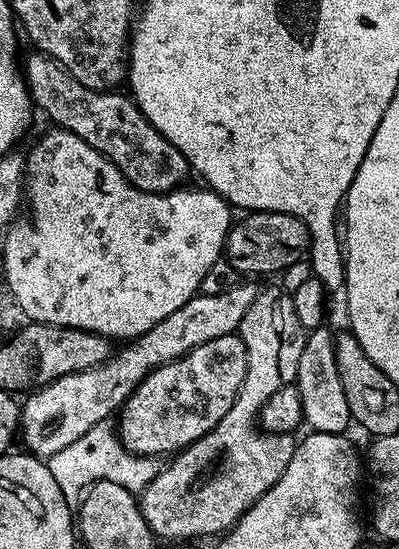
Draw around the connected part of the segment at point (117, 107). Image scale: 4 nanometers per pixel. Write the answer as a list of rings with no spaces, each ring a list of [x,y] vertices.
[[[31,52],[31,55],[28,56],[25,77],[32,103],[38,109],[40,106],[55,121],[52,123],[56,127],[81,136],[81,140],[85,140],[85,144],[89,144],[94,150],[101,152],[101,156],[108,158],[127,177],[127,181],[137,189],[146,190],[148,194],[163,194],[178,190],[186,183],[183,181],[186,180],[187,174],[189,175],[187,157],[165,135],[157,132],[157,128],[153,128],[153,124],[139,111],[139,106],[134,98],[115,90],[85,88],[85,84],[77,81],[57,60],[53,60],[48,54],[38,52]]]

